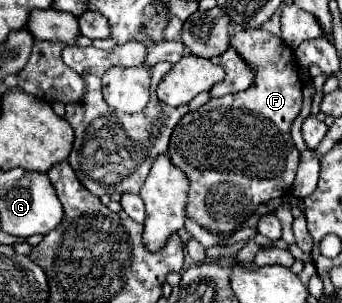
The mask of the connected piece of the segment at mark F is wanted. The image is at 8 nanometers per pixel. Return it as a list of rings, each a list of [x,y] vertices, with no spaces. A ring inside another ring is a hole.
[[[241,30],[231,36],[231,46],[249,62],[255,70],[253,84],[237,94],[211,98],[199,110],[187,112],[171,134],[169,158],[189,180],[189,196],[185,212],[201,228],[213,232],[233,232],[241,228],[253,214],[255,208],[271,198],[289,194],[295,172],[299,166],[299,150],[295,148],[289,130],[293,120],[299,116],[303,106],[303,84],[299,80],[299,66],[293,50],[275,34],[265,30]]]

